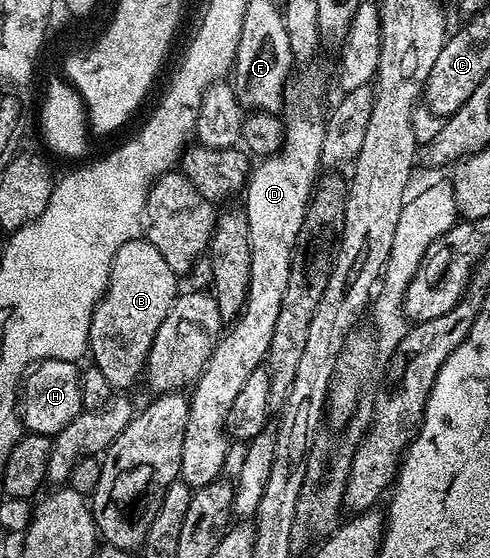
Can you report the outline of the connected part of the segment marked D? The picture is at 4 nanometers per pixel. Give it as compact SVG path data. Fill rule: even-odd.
M304 84L297 94L289 93L286 105L282 111L284 124L284 143L280 151L269 158L261 158L251 167L248 184L242 191L242 209L248 217L250 228L250 284L244 307L240 314L227 327L226 333L217 341L213 354L201 372L195 385L191 387L188 400L188 419L186 420L186 436L182 440L182 464L180 465L179 481L198 491L211 482L217 481L224 471L224 461L228 451L229 435L226 433L226 423L230 404L234 404L242 384L250 377L250 372L261 369L265 365L270 348L270 340L274 336L274 324L278 320L278 312L282 308L282 296L286 293L286 280L290 280L290 268L294 255L298 250L300 229L304 223L304 214L308 211L308 201L313 196L314 187L318 181L318 167L322 152L322 136L326 121L325 107L320 107L316 98L316 90L312 84Z

